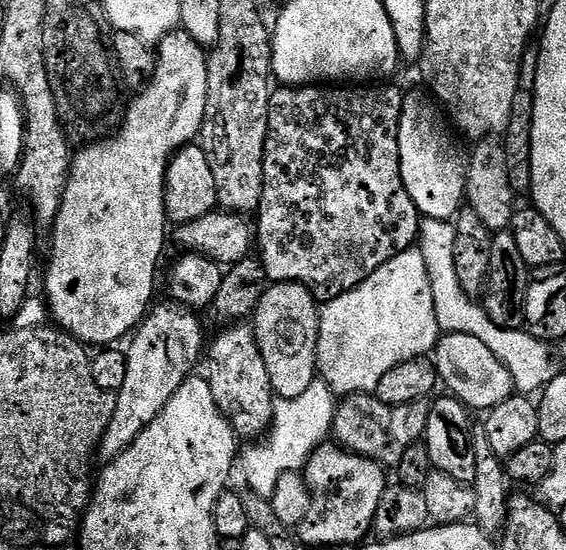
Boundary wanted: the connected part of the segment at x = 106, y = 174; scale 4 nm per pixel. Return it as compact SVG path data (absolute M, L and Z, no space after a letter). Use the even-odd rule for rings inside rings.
M171 32L158 46L157 58L163 62L163 70L154 68L159 71L159 82L171 82L171 86L155 86L155 94L146 89L141 94L155 106L155 114L131 110L131 119L116 138L95 142L74 155L53 223L55 239L51 242L51 263L45 274L55 274L55 278L45 278L45 286L59 286L59 282L71 286L71 290L67 290L67 294L71 294L71 310L58 310L55 314L75 314L75 318L67 318L66 329L83 344L118 343L118 338L128 333L127 338L148 313L155 294L155 269L163 254L163 241L169 238L165 208L167 167L174 155L200 137L205 120L207 59L204 47L186 32Z

